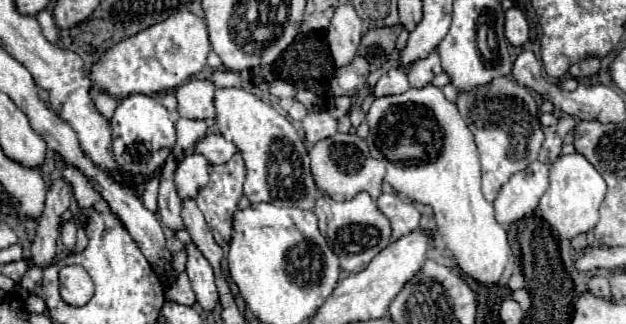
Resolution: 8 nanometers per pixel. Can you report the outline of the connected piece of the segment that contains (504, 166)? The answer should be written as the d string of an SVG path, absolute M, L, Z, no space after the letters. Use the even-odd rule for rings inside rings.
M499 77L493 79L487 87L477 87L469 93L459 91L457 109L475 137L483 173L483 195L487 201L493 201L511 175L523 171L537 159L543 143L537 103L531 93L517 81L511 77Z

